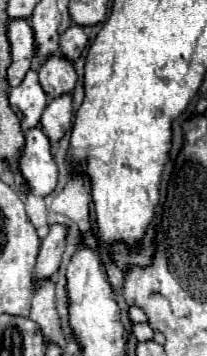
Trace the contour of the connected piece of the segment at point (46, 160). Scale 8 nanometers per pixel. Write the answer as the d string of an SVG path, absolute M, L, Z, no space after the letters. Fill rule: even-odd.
M41 126L29 128L25 132L25 148L21 150L21 174L27 180L29 192L37 196L47 196L57 186L57 164L51 154L51 142Z

